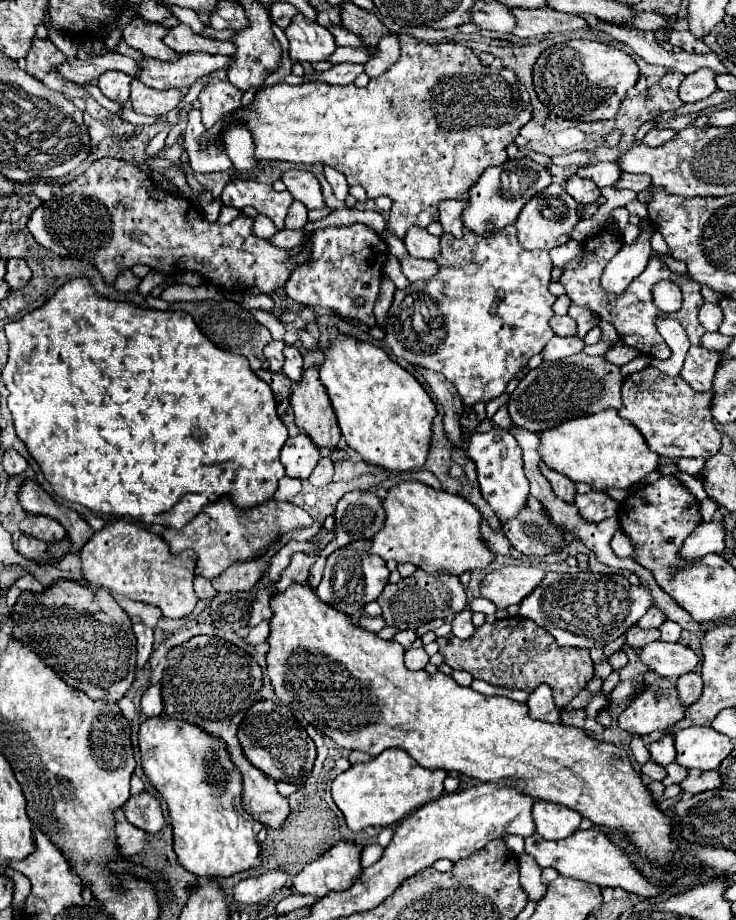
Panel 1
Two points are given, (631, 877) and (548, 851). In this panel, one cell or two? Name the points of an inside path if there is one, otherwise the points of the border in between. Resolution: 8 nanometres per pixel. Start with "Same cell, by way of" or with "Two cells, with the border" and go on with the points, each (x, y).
Same cell, by way of (614, 871)

